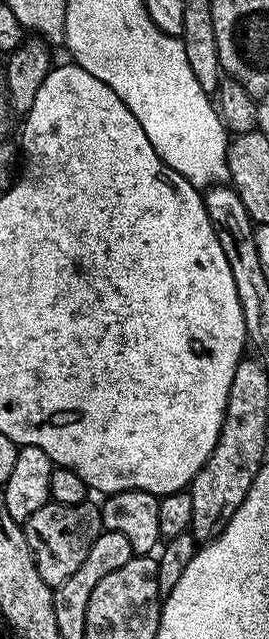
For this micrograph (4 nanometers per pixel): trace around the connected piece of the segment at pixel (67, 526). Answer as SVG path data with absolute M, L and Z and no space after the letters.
M51 500L24 523L26 539L34 554L36 568L44 584L51 588L64 584L64 580L68 580L68 576L72 576L72 572L76 572L76 568L84 564L92 544L96 544L102 534L102 511L97 505L93 506L92 502L87 500L69 506Z

